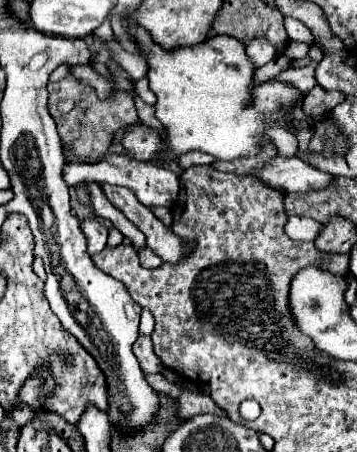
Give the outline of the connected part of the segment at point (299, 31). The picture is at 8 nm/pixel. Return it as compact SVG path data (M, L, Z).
M285 17L285 31L287 31L287 37L291 41L299 41L299 43L307 43L307 45L313 45L313 35L311 31L305 27L305 23L293 19L293 17Z

